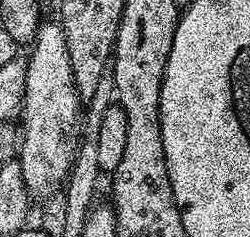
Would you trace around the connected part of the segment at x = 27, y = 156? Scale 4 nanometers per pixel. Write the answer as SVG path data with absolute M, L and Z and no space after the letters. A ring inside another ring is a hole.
M42 22L29 51L30 55L26 59L26 88L22 91L20 142L17 146L16 162L22 170L27 192L34 197L45 197L57 188L54 186L58 182L59 186L67 178L73 165L80 140L80 100L72 81L72 61L68 61L68 41L64 41L61 22Z

